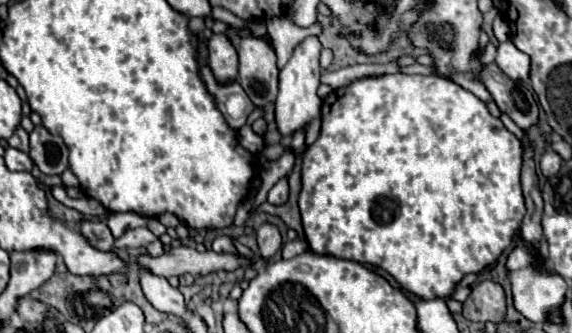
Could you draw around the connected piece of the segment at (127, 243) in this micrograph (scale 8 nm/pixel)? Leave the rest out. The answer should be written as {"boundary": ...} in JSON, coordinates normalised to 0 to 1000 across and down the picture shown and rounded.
{"boundary":[[[243,682],[233,694],[222,694],[215,712],[201,724],[205,748],[222,748],[222,742],[257,742],[260,730],[271,724],[271,706],[257,682]]]}

